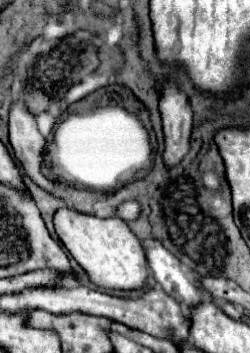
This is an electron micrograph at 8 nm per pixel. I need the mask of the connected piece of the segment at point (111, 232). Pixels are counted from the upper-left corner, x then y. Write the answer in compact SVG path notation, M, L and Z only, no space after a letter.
M60 208L54 214L54 228L72 258L84 268L90 282L104 290L144 290L148 280L148 260L140 240L120 218L100 220L90 214L78 214L70 208Z

